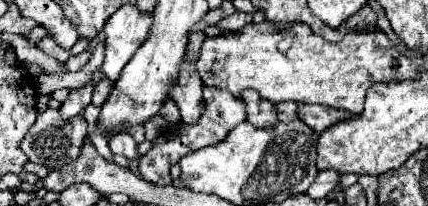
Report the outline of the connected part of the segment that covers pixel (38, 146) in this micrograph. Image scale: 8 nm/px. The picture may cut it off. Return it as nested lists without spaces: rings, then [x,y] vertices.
[[[48,108],[46,112],[38,114],[36,122],[28,130],[26,138],[22,140],[22,150],[26,152],[30,162],[42,164],[48,170],[56,170],[58,166],[66,166],[66,164],[70,164],[70,162],[74,162],[78,158],[86,134],[88,134],[88,124],[86,124],[86,120],[82,116],[70,118],[70,122],[62,122],[62,116],[58,114],[58,110]]]

